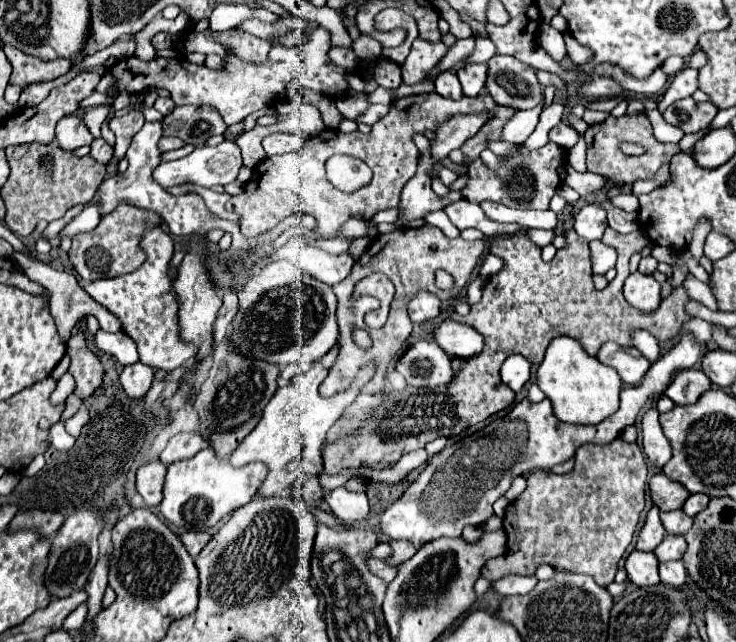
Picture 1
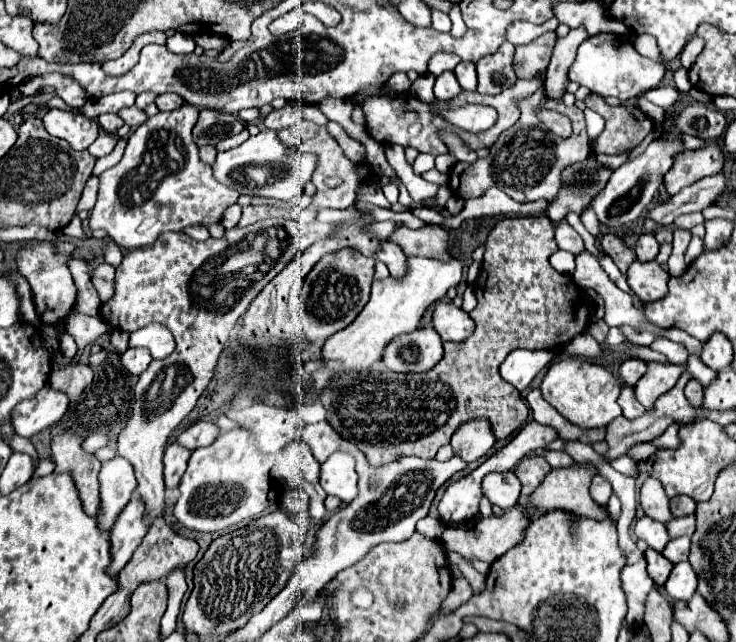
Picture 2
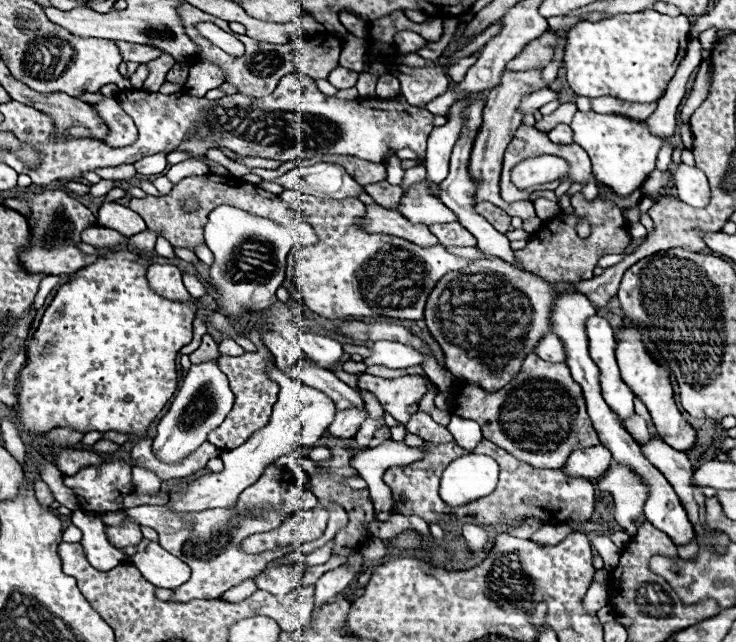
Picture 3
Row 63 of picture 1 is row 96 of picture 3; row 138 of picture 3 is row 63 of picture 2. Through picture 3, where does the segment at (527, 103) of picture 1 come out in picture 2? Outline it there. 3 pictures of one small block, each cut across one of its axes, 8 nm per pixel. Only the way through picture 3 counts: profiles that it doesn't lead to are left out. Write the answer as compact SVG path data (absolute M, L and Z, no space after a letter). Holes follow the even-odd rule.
M504 42L498 52L484 56L478 60L478 92L480 94L500 94L502 90L514 86L516 74L512 70L512 56L514 46L510 42Z

